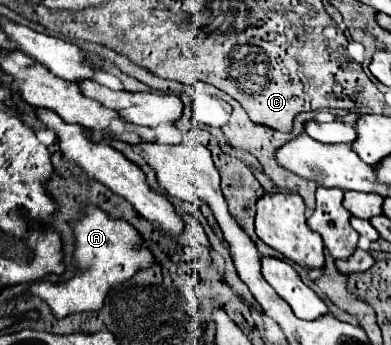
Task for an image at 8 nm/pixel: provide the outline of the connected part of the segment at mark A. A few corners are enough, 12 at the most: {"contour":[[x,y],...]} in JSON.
{"contour":[[102,211],[74,223],[80,273],[32,295],[56,317],[96,311],[152,263],[134,227]]}

